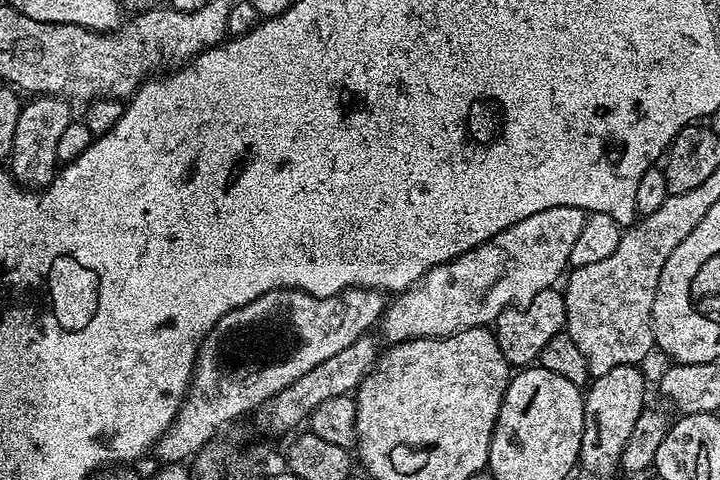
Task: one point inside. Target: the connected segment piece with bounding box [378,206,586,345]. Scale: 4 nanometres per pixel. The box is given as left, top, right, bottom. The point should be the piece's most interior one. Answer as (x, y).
(470, 291)

